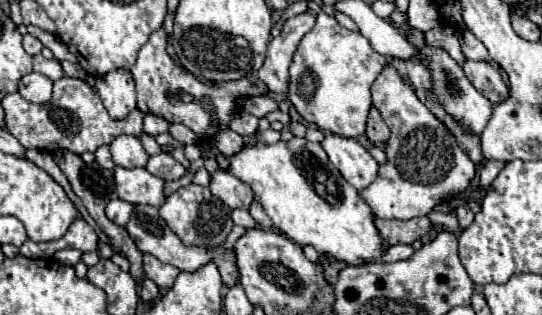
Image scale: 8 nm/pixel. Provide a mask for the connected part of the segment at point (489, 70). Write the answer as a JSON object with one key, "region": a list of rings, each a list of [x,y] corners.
{"region":[[[465,61],[463,71],[467,79],[473,83],[473,87],[479,89],[479,93],[483,93],[493,105],[507,99],[509,87],[493,65],[483,61]]]}

